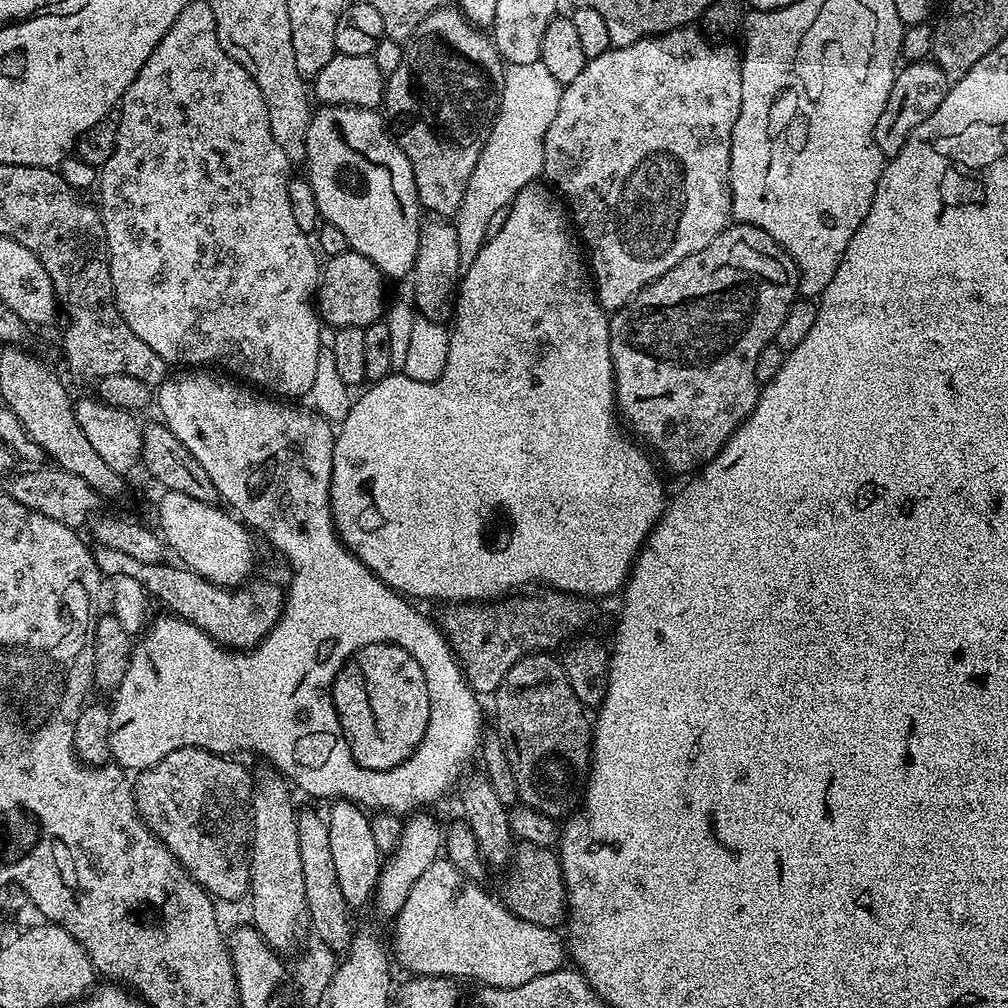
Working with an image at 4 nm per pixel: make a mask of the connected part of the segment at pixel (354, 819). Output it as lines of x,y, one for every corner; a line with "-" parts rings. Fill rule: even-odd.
349,800
335,801
326,823
330,834
330,852
334,859
334,868
338,875
338,884
342,889
349,907
356,908
368,903
375,895
377,880
382,867
382,853
374,839
371,819
359,805

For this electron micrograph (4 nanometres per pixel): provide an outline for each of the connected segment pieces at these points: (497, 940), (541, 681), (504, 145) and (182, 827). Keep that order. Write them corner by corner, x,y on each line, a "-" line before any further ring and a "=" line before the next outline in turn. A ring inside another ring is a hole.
446,858
435,860
433,864
422,873
422,878
418,878
418,882
414,882
410,894
406,894
406,902
402,906
402,910
394,921
394,927
396,927
395,963
397,960
397,962
408,971
408,974
412,976
446,976
449,978
461,978
460,976
465,976
468,980
477,980
477,985
490,988
513,988
514,986
522,986
522,982
530,982
542,974
550,974
554,970
565,967
566,940
557,929
547,928
546,926
534,926
534,922
526,922
522,918
518,918
503,902
497,899
497,897
495,900
482,885
476,883
480,882
477,882
471,876
467,876
462,870
458,870
458,866
451,864
=
532,652
510,666
494,693
495,735
506,750
510,770
514,770
519,803
543,816
567,818
581,803
588,787
594,728
584,704
570,690
563,663
552,656
555,655
=
510,64
504,69
504,89
500,95
500,111
492,123
490,134
486,138
486,146
482,146
482,154
478,158
478,166
474,166
474,174
470,174
470,182
466,182
466,194
462,198
462,206
456,212
454,223
458,234
458,258
461,269
468,268
474,258
478,258
478,250
482,250
484,241
488,239
487,227
490,218
502,207
509,207
512,199
522,190
522,186
541,179
544,170
544,139
546,130
550,130
550,122
554,122
554,114
558,114
558,102
562,86
546,70
546,66
535,64
=
179,748
166,754
162,762
143,769
134,780
136,809
144,825
168,847
190,878
197,880
217,901
240,900
243,896
245,899
250,892
246,848
240,845
240,832
228,821
228,812
224,809
236,808
252,795
253,773
247,772
236,760
239,759
217,756
204,748

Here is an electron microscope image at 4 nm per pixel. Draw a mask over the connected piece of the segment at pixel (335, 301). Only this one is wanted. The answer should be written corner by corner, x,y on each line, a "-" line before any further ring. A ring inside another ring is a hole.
343,250
332,256
323,265
318,285
318,315
329,329
368,328
373,322
385,315
384,284
386,278
370,262
370,258
362,258
362,254
351,250

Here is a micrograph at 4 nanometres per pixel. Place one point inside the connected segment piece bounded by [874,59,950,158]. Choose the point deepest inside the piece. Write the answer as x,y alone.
919,88

